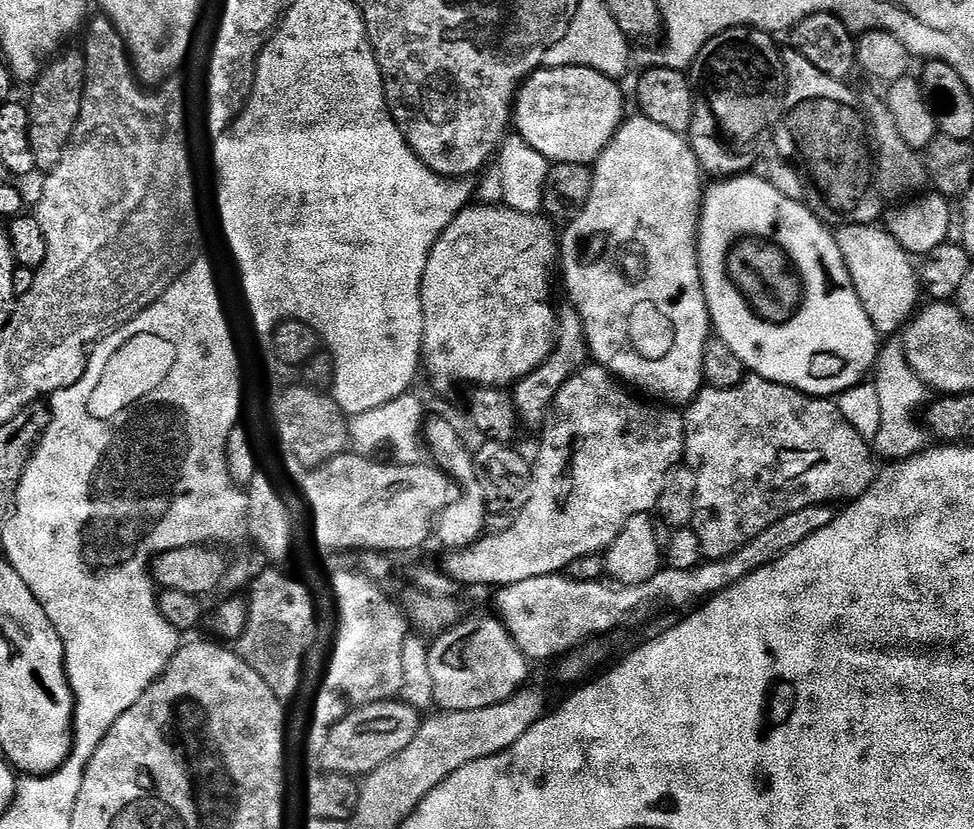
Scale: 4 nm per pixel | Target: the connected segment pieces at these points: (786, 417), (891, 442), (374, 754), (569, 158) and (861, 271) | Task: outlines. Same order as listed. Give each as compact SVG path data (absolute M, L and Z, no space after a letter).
M745 375L742 383L729 388L701 388L683 417L686 464L696 475L696 509L690 527L698 534L708 560L734 554L786 514L832 500L854 501L878 475L869 441L846 422L836 402L807 396L761 376Z
M892 344L879 349L876 361L873 364L872 383L878 392L880 409L882 411L882 420L880 430L872 441L877 455L886 457L886 460L895 462L897 460L906 460L924 450L926 437L923 427L913 418L916 410L925 405L927 401L927 385L914 374L907 360L903 356L903 351L899 345Z
M399 698L357 707L342 722L328 729L328 742L322 753L323 767L329 772L363 778L378 770L382 762L390 762L394 754L402 754L402 750L414 742L414 734L418 734L421 723L421 713Z
M541 66L520 85L514 105L514 128L519 136L552 164L595 165L614 134L624 123L624 96L615 79L593 68Z
M847 224L839 227L835 231L836 245L846 262L848 273L851 276L852 287L855 289L862 302L863 309L866 310L867 317L870 318L877 335L899 333L915 313L915 306L920 299L919 277L911 257L899 246L898 242L880 226L871 224Z

